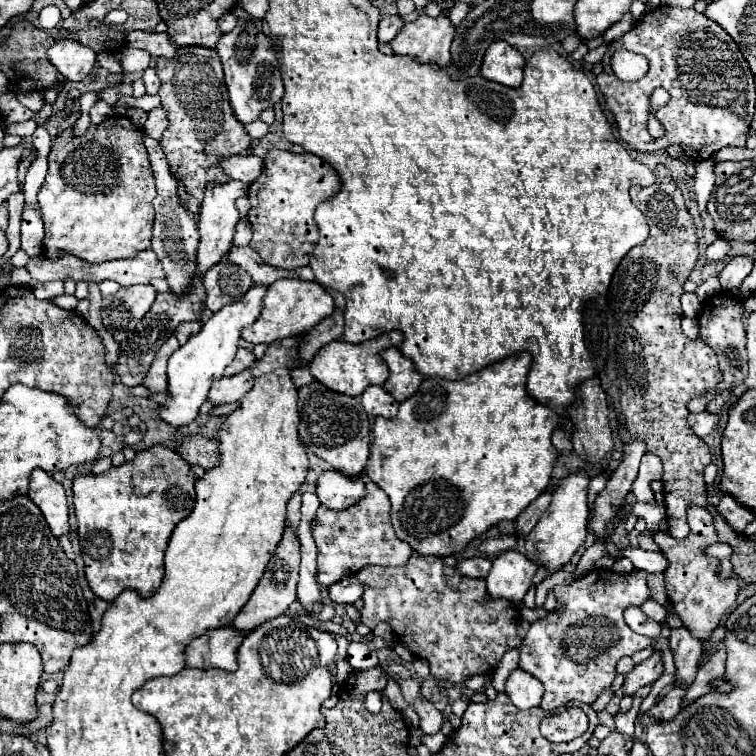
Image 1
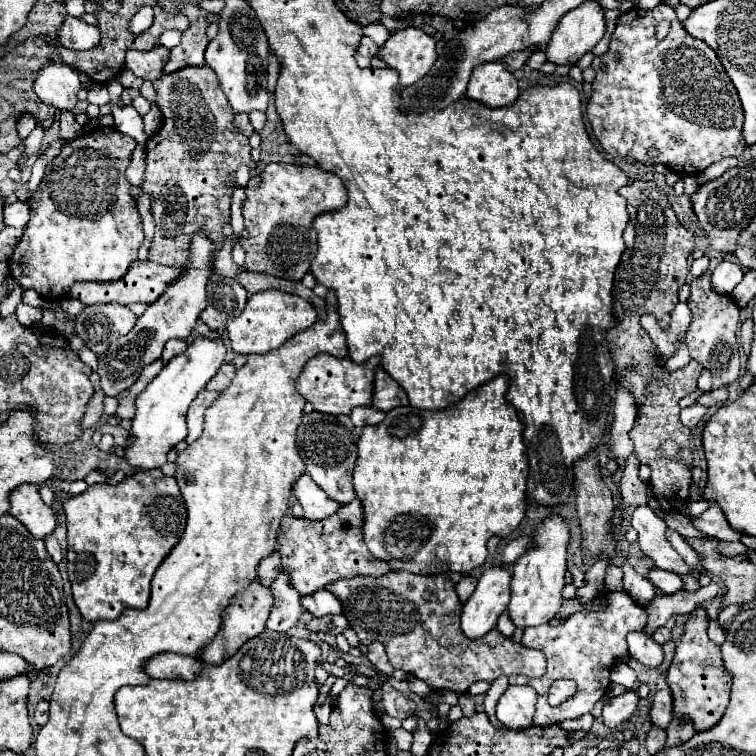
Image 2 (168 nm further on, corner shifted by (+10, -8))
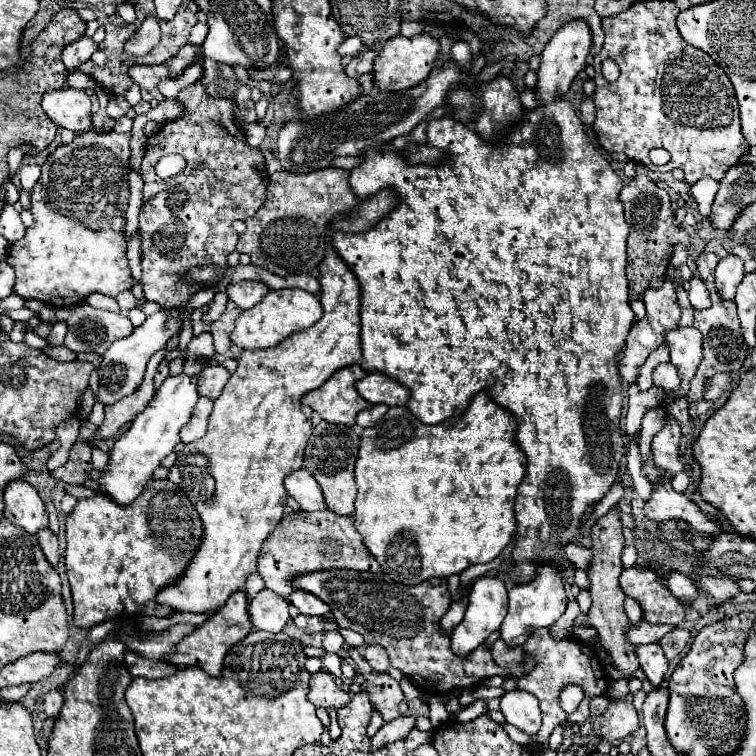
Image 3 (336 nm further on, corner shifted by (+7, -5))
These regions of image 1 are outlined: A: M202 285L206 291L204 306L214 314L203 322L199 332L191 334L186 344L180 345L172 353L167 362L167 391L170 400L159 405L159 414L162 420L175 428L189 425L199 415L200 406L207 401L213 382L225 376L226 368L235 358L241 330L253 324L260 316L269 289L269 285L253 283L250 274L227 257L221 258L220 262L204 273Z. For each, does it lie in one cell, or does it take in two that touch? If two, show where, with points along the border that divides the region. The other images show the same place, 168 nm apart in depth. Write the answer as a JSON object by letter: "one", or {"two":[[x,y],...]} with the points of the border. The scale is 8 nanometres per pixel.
{"A":{"two":[[253,283],[233,302],[223,305],[214,312]]}}

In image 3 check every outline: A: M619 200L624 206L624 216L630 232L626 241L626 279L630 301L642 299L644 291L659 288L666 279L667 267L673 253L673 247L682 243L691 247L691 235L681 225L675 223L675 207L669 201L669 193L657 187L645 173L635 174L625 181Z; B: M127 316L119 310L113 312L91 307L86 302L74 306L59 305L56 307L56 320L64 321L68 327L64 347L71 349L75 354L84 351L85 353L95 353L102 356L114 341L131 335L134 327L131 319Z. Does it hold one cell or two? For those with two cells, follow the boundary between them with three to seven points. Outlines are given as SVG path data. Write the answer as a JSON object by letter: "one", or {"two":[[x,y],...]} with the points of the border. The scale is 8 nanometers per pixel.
{"A":"one","B":"one"}

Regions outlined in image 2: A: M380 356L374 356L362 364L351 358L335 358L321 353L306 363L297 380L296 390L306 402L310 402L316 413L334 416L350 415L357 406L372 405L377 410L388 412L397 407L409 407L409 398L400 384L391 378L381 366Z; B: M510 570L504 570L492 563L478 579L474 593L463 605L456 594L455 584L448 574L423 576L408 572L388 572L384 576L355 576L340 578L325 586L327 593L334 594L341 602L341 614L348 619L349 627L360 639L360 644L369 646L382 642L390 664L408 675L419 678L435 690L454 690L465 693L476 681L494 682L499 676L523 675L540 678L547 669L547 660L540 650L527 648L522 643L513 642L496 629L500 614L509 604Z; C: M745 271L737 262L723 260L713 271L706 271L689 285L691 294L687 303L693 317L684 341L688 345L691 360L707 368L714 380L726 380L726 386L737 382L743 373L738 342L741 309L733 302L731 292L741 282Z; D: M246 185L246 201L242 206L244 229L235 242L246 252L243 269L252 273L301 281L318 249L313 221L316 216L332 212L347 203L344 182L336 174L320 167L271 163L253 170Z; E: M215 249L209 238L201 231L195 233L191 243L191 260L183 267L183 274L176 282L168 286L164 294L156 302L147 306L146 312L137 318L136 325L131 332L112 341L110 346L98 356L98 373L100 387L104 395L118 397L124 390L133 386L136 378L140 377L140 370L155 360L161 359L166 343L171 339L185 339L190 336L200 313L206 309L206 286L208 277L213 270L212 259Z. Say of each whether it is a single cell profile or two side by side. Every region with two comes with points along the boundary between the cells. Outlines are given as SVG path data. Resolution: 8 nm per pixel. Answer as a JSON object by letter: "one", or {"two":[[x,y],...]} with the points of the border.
{"A":{"two":[[380,364],[373,375],[371,404]]},"B":{"two":[[463,605],[459,619],[461,632],[466,637],[476,639],[495,629]]},"C":{"two":[[711,271],[711,289],[720,294],[730,295]]},"D":"one","E":"one"}

